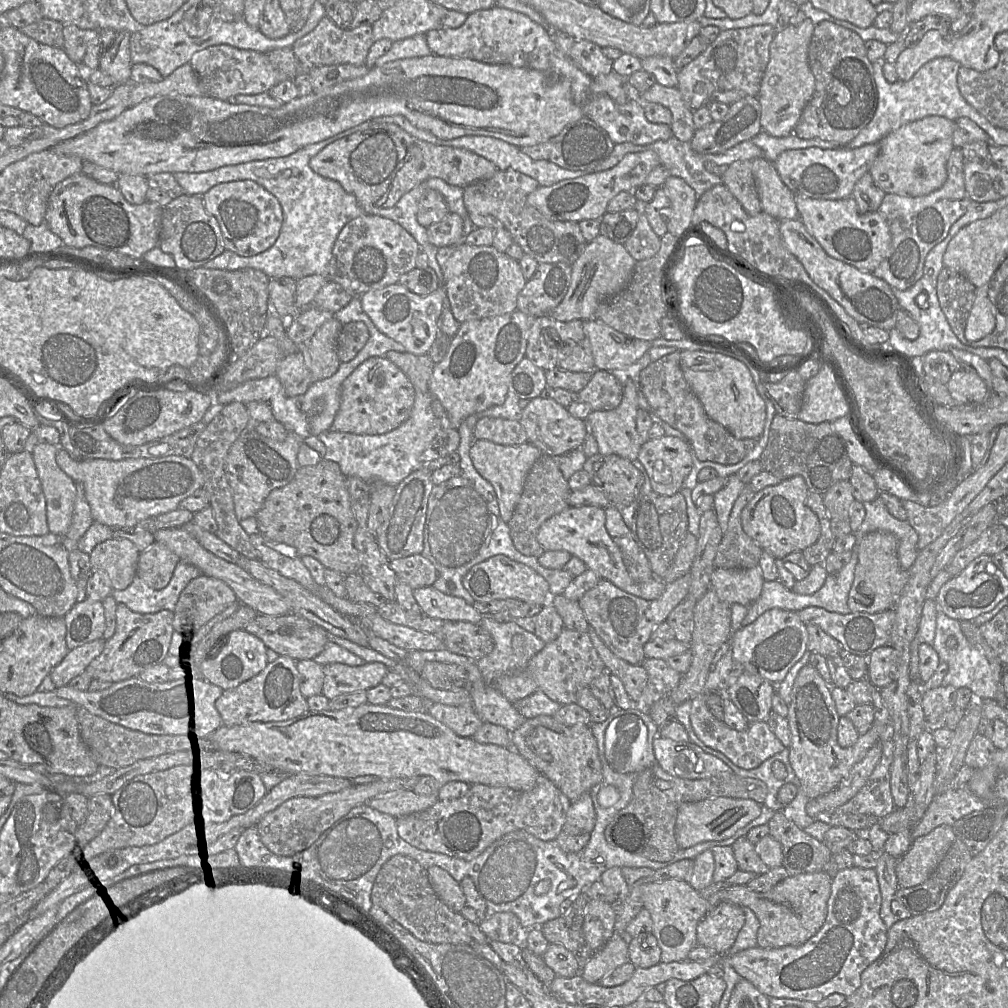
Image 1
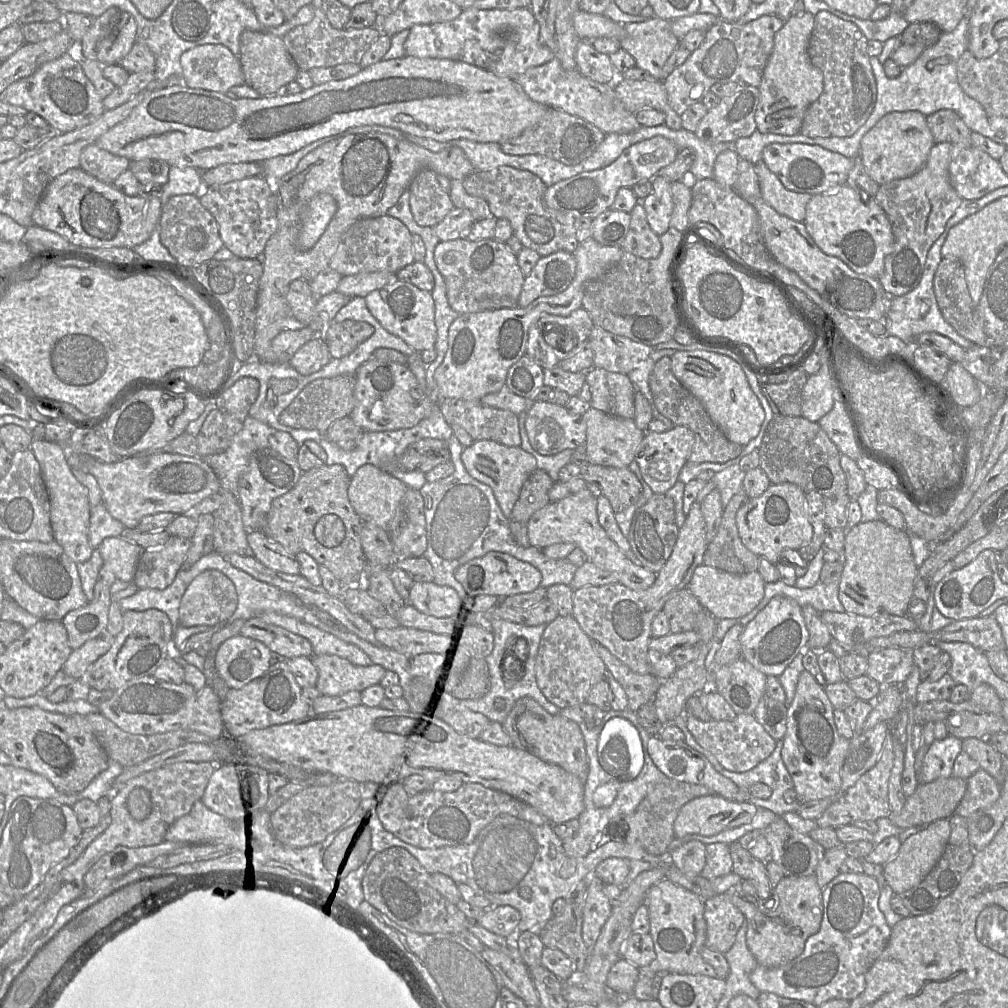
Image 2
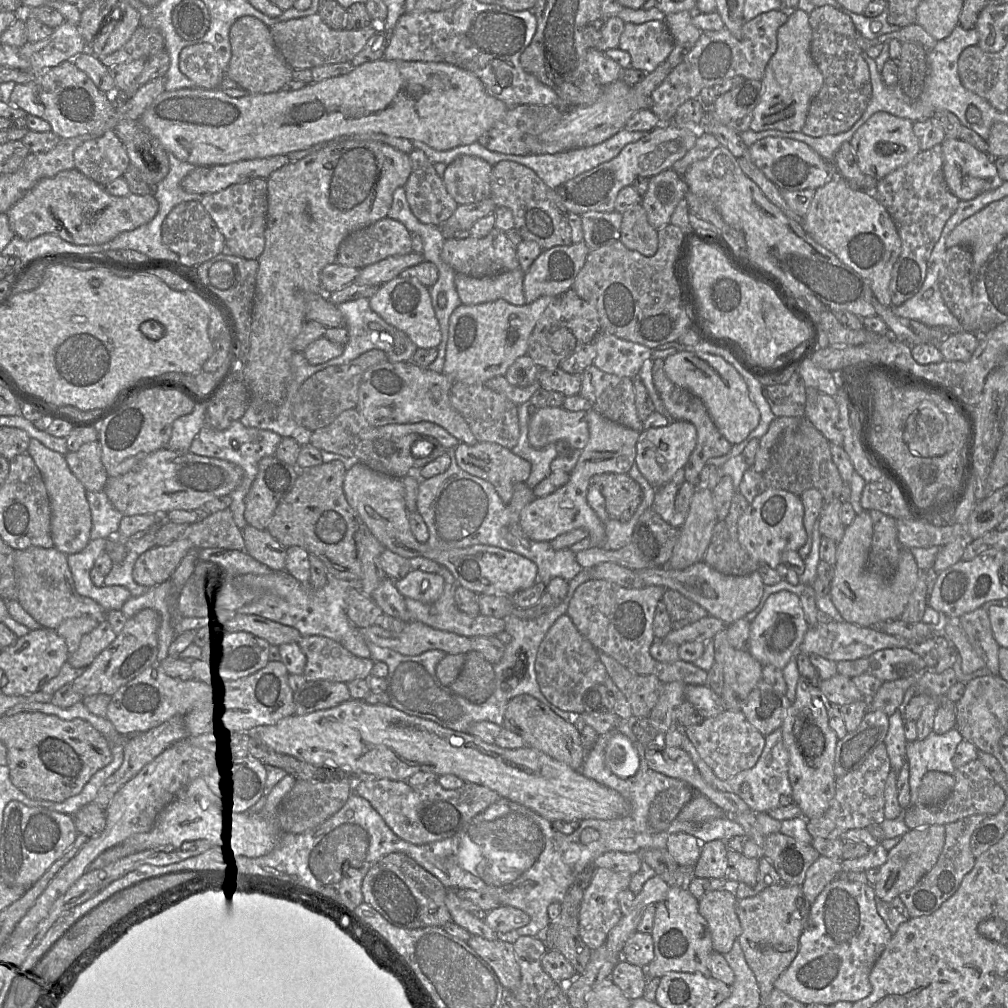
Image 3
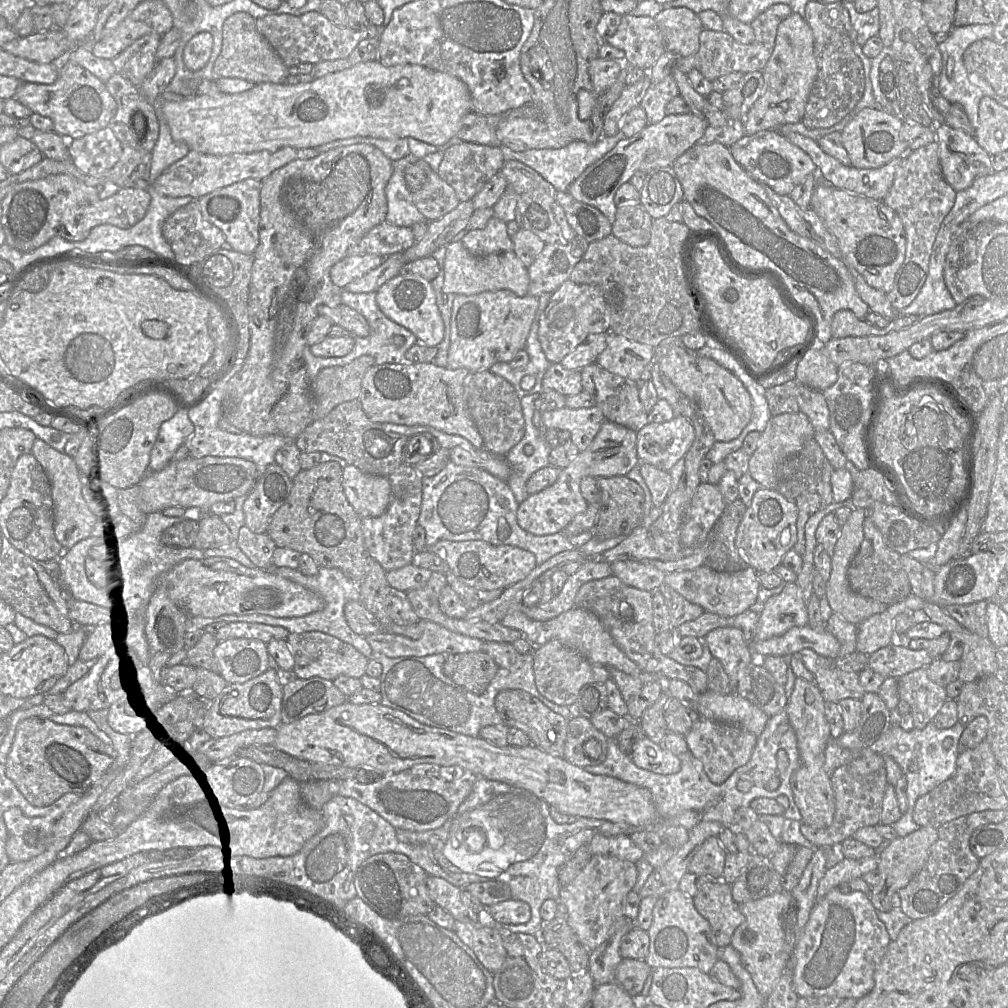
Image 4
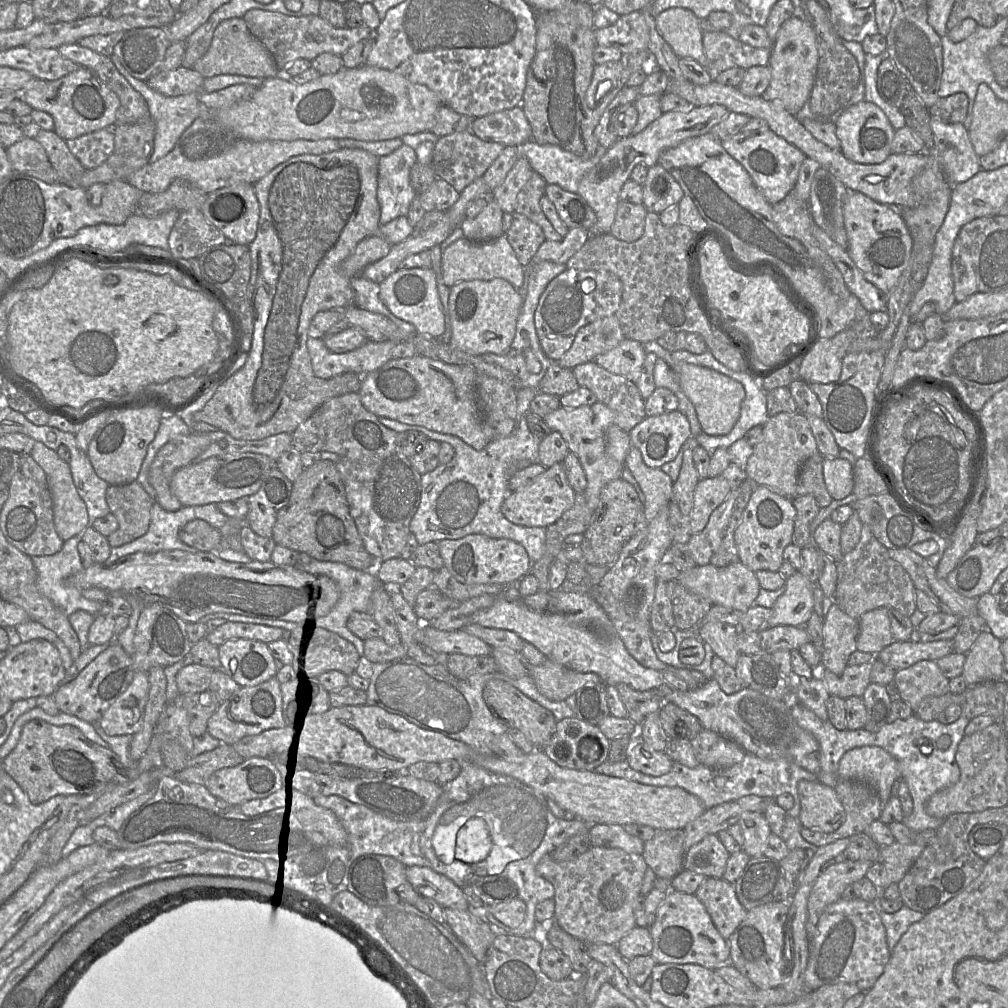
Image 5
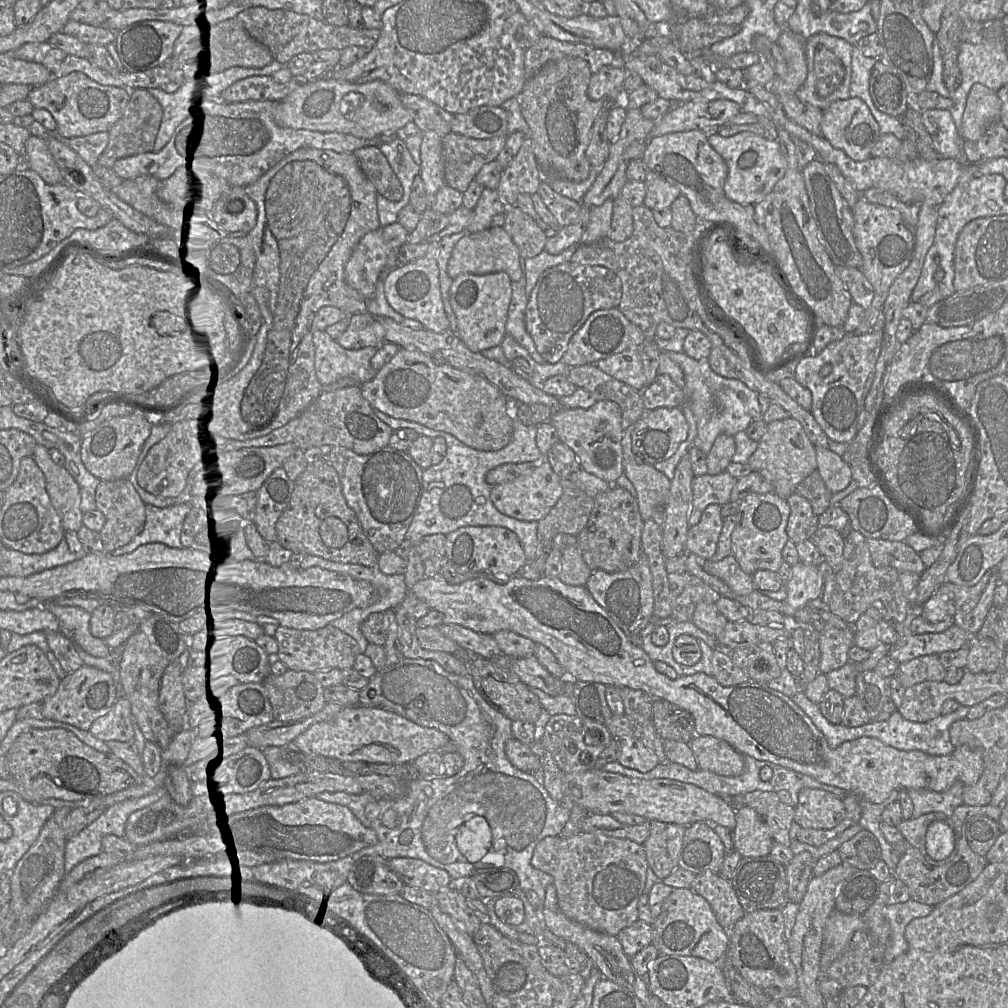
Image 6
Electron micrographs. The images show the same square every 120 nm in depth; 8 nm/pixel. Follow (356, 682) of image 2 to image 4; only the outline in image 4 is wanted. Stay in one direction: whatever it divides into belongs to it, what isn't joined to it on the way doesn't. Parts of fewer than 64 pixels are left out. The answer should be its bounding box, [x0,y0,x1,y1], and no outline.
[286,631,369,681]

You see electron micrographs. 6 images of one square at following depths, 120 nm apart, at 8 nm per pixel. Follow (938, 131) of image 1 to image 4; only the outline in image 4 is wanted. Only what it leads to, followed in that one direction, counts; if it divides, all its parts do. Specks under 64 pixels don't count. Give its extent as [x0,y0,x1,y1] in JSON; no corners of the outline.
[840,109,909,169]

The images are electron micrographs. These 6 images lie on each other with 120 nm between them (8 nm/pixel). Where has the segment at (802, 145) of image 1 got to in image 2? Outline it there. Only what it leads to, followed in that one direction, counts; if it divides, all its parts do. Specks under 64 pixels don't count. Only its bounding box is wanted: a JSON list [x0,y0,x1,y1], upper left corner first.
[734,129,814,164]

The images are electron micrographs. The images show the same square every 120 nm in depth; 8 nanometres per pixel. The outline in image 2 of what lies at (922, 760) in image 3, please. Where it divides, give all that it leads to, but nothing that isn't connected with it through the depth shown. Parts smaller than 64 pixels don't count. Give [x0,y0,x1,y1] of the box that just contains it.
[919,735,962,783]

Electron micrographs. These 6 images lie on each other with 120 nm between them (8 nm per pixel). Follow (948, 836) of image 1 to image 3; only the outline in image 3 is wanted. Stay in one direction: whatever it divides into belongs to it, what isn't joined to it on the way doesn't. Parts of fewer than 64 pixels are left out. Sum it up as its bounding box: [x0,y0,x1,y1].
[873,825,945,902]

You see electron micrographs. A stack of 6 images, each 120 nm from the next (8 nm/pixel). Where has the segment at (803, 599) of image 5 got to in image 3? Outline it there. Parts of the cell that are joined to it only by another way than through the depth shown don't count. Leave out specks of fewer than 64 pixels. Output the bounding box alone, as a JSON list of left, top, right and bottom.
[747,591,809,670]

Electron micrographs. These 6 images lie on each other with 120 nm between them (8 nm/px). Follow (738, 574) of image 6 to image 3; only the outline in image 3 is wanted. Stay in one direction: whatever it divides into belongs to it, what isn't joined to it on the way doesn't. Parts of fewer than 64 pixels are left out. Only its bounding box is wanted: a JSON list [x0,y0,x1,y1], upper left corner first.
[635,562,765,626]

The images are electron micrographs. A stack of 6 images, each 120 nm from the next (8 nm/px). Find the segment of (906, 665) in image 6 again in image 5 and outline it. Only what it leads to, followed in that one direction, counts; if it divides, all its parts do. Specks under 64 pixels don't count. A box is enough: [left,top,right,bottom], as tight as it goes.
[894,660,949,714]

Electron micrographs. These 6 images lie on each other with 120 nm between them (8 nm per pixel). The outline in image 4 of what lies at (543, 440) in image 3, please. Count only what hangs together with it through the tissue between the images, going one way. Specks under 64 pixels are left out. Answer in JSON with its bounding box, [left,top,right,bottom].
[541,405,606,452]

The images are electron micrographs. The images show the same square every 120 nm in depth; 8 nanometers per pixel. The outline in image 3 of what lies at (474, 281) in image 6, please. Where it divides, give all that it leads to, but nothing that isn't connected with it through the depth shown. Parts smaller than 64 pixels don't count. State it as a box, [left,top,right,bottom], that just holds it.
[443,296,555,384]

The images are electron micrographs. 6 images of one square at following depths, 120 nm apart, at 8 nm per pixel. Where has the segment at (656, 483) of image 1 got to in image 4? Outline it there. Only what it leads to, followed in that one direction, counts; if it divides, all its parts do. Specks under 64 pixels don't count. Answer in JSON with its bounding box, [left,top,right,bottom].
[636,416,695,472]

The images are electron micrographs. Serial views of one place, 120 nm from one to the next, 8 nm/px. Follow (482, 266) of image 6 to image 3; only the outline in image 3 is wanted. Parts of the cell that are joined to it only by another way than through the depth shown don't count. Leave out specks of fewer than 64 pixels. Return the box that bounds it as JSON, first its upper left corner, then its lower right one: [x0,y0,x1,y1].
[455,268,526,305]

